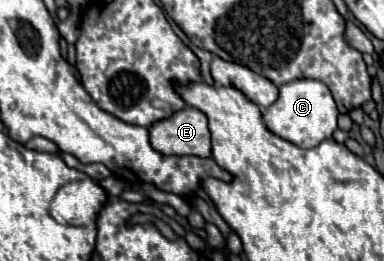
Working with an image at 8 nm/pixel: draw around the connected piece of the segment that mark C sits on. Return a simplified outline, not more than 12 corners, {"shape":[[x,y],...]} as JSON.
{"shape":[[293,80],[265,110],[265,126],[299,148],[338,128],[319,80]]}

